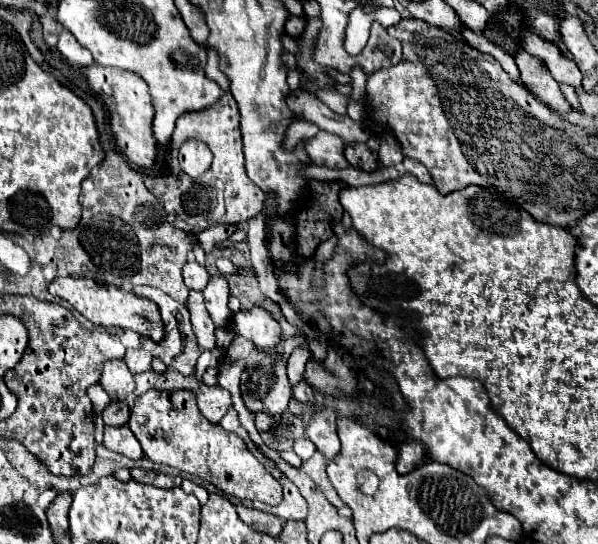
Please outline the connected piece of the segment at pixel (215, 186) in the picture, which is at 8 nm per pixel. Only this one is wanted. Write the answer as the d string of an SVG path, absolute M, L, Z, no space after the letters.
M225 92L213 106L187 112L179 116L175 132L171 136L171 146L179 146L185 138L197 138L209 144L213 152L213 166L199 178L191 178L185 172L171 172L169 176L145 178L145 186L155 192L167 214L175 216L175 226L185 230L187 234L199 234L215 224L241 224L251 220L263 210L263 190L253 184L253 180L245 172L243 158L243 142L239 132L239 110L231 92Z

